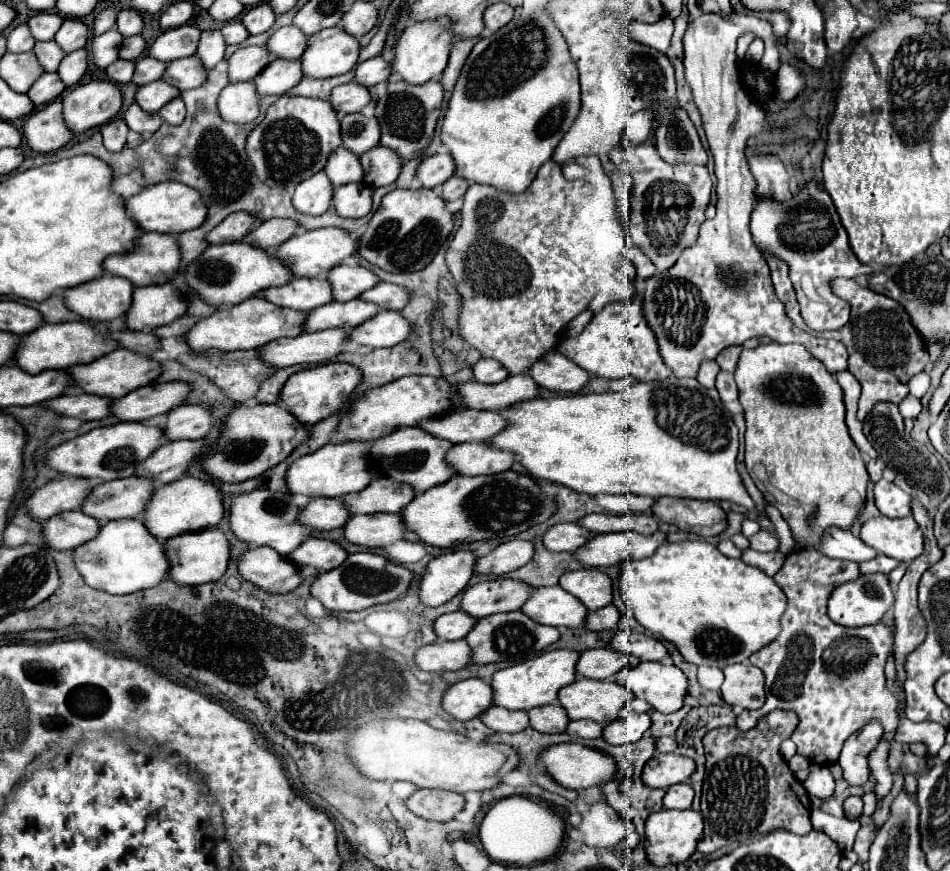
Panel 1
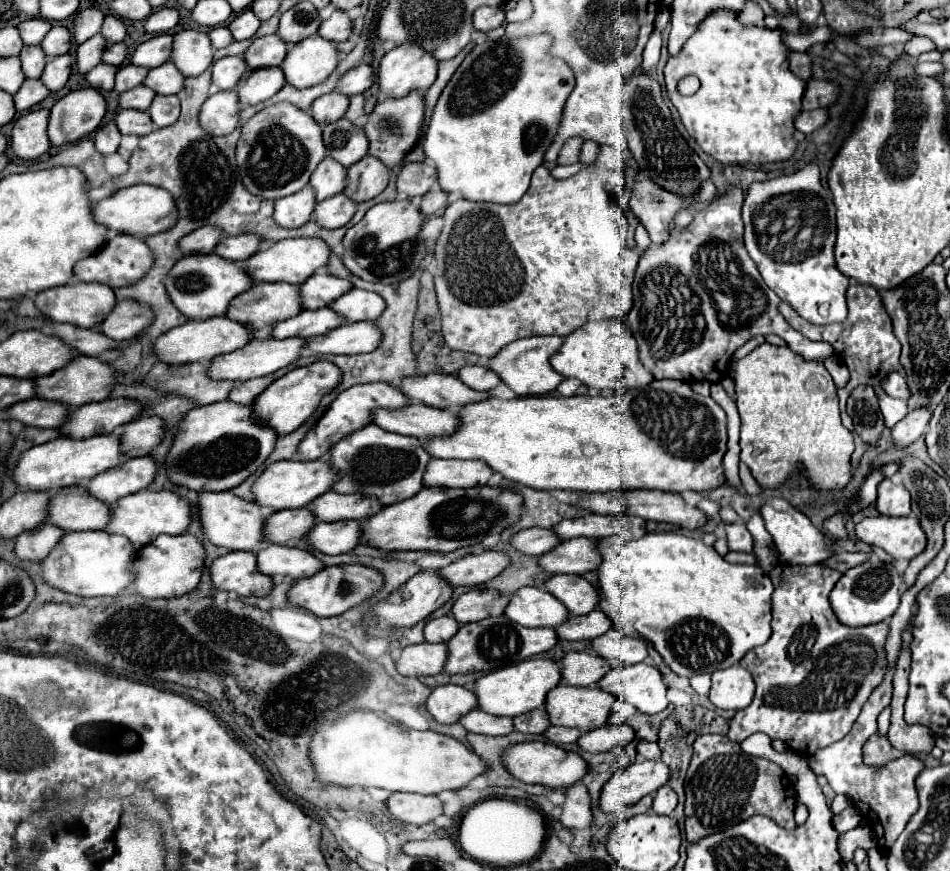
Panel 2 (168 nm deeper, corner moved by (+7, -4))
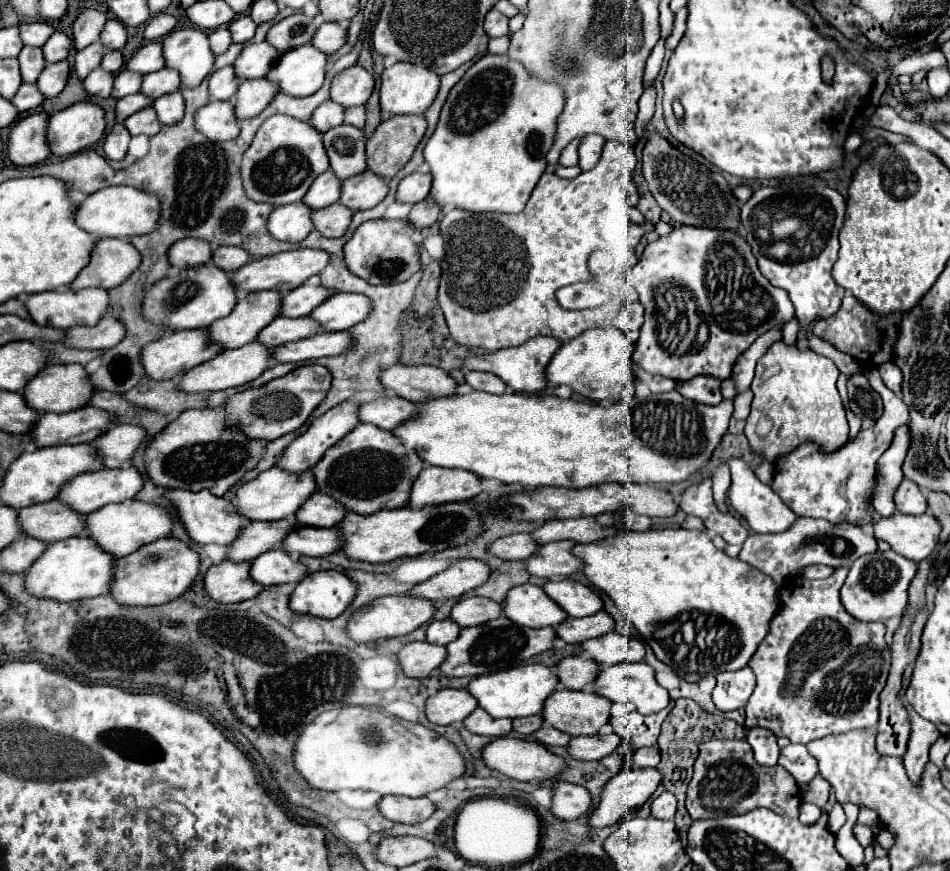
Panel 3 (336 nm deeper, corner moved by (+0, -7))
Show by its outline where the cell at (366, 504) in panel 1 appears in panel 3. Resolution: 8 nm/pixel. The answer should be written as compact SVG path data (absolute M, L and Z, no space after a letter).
M313 494L295 514L297 522L303 526L317 526L317 528L331 528L337 526L345 514L345 506L341 506L337 500L329 498L329 494Z

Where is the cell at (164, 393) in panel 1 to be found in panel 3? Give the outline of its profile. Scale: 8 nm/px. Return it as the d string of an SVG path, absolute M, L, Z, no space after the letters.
M85 406L63 414L43 414L31 434L37 448L59 444L91 444L95 438L105 434L113 422L111 412Z

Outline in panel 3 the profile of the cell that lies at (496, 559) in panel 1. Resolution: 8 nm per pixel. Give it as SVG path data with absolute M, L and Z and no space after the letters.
M459 560L457 566L417 584L409 594L439 600L439 598L459 598L469 590L481 586L481 582L489 580L489 564L483 560Z

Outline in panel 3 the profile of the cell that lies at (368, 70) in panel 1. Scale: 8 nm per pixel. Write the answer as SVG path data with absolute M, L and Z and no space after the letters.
M359 64L339 72L333 78L331 84L331 100L337 104L349 108L349 106L361 106L369 100L371 92L375 88L375 78L371 72L361 68Z

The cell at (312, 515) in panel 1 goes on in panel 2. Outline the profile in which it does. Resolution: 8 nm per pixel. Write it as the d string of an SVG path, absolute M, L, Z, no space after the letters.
M306 507L276 511L264 521L264 541L284 545L290 539L302 539L314 523L316 519Z

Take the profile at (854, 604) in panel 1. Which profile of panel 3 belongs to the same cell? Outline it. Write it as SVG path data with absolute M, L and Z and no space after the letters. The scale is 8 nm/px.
M893 550L865 554L857 558L849 570L849 576L841 588L841 604L853 618L861 622L877 622L901 616L907 606L907 586L915 572L917 566Z

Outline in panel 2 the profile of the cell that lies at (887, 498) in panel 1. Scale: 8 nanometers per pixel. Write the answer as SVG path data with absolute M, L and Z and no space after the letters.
M884 479L878 485L876 509L880 515L892 515L892 517L910 515L910 493L906 491L906 487L896 485L892 479Z

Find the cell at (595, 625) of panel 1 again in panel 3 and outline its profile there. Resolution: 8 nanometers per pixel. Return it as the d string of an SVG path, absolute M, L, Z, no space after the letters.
M601 610L599 614L585 618L567 618L563 624L557 626L557 636L563 638L567 644L581 644L611 630L615 630L615 620L605 610Z

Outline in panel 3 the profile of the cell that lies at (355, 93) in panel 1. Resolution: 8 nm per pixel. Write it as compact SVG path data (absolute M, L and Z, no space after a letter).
M327 100L323 102L311 116L311 124L319 130L319 132L325 132L333 126L339 126L343 124L343 118L345 118L345 108L341 108L341 104L333 102L333 100Z

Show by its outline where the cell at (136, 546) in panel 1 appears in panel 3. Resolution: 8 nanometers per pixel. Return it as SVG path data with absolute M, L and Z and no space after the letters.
M75 536L61 542L49 544L47 552L29 568L27 572L27 588L33 596L53 598L59 602L85 600L109 594L109 582L115 574L115 556L101 550L97 542L89 536Z

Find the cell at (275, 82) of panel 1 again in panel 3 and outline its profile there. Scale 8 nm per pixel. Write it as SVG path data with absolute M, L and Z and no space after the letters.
M267 78L243 80L237 90L237 96L235 96L237 118L241 120L241 118L253 118L253 116L261 114L261 110L265 106L269 106L269 102L275 98L277 92L279 92L279 86Z

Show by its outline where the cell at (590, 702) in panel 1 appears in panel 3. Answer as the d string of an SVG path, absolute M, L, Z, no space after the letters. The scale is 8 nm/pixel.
M557 690L547 698L543 718L547 726L571 736L593 736L603 724L609 722L611 704L611 700L599 694Z

